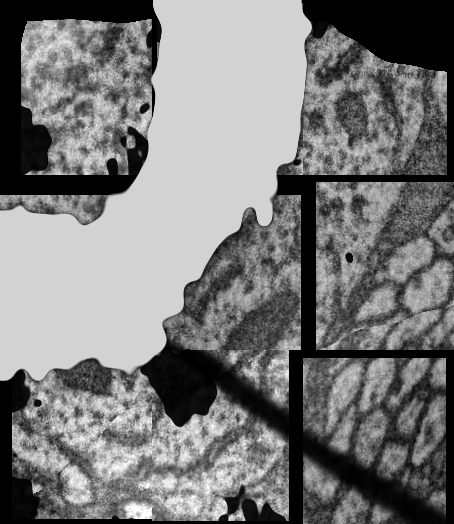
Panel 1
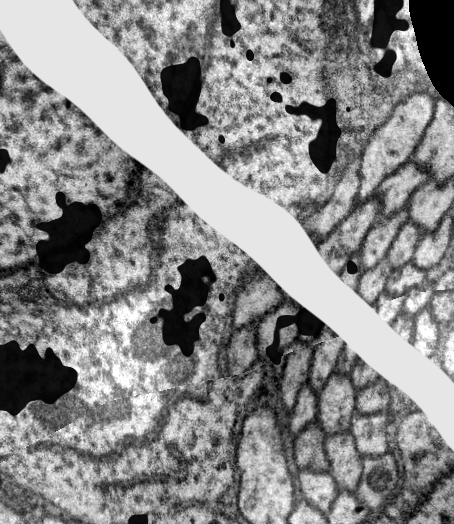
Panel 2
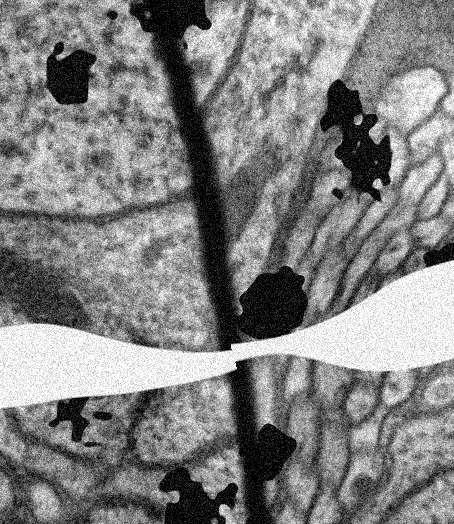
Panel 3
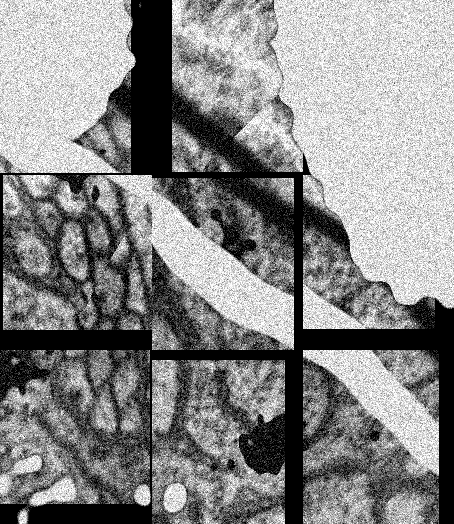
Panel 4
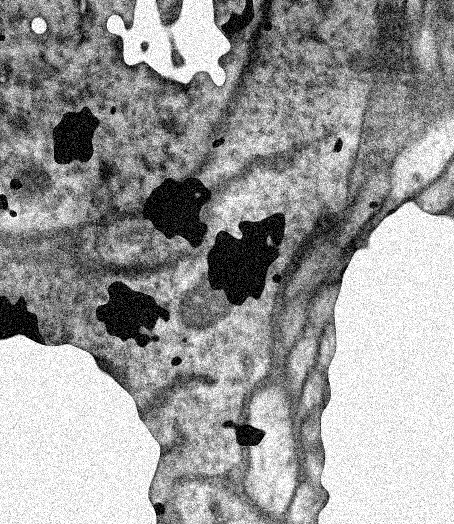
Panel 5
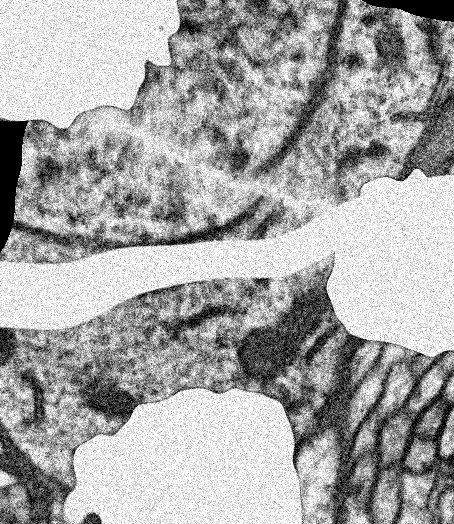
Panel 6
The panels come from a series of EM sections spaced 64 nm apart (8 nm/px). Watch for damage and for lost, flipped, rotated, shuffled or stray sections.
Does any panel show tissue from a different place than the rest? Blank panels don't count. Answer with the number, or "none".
none

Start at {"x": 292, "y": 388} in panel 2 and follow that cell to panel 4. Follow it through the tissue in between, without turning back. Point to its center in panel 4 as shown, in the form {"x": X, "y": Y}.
{"x": 143, "y": 236}

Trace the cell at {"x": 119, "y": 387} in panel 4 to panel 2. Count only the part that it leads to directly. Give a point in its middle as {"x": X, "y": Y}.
{"x": 319, "y": 490}

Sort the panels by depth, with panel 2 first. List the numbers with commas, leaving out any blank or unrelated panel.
2, 5, 6, 1, 3, 4

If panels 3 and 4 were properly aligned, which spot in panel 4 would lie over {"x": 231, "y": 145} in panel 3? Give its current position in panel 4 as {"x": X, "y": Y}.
{"x": 260, "y": 98}

